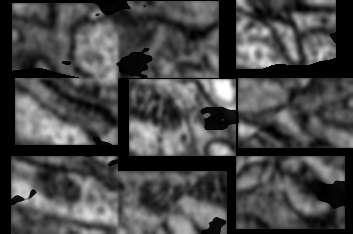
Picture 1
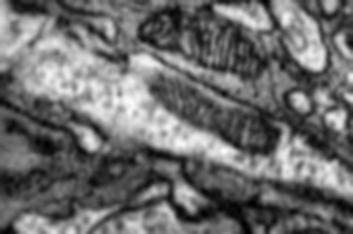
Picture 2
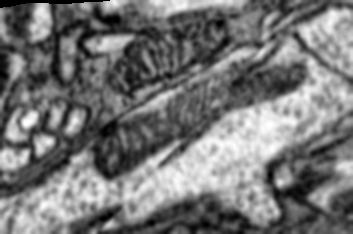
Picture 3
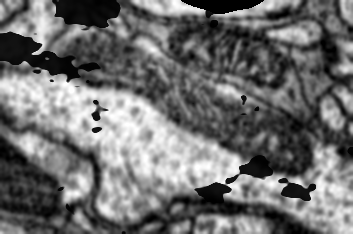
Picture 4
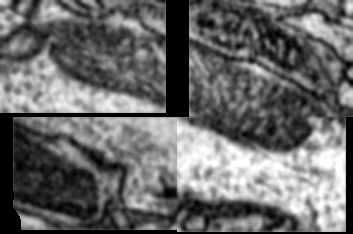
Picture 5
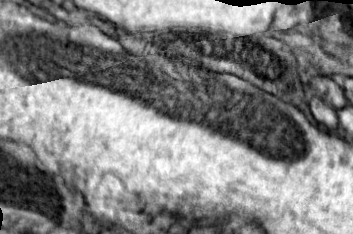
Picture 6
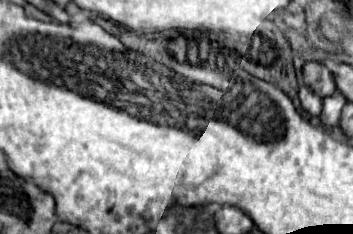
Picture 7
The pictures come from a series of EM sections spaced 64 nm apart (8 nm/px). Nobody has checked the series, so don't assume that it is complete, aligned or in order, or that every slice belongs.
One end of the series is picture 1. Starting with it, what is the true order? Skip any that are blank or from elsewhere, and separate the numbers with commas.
1, 2, 3, 4, 5, 6, 7

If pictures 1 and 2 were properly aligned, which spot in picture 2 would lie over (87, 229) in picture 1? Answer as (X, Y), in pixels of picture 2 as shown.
(273, 177)

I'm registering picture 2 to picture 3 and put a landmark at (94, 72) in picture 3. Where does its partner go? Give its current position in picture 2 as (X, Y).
(280, 57)

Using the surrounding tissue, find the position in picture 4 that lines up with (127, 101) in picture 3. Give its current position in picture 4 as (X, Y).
(266, 94)

